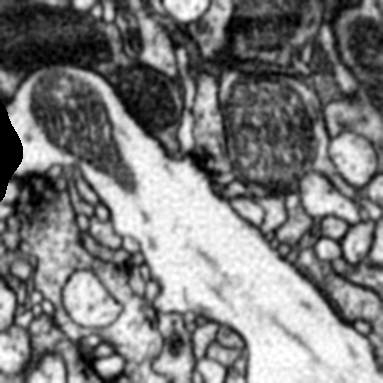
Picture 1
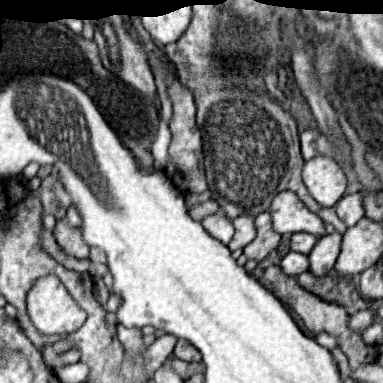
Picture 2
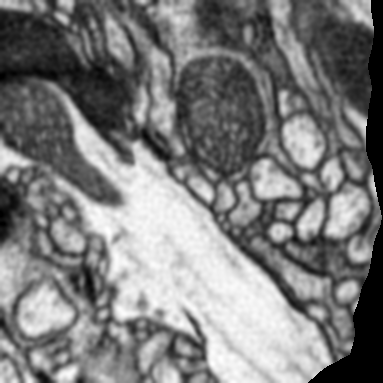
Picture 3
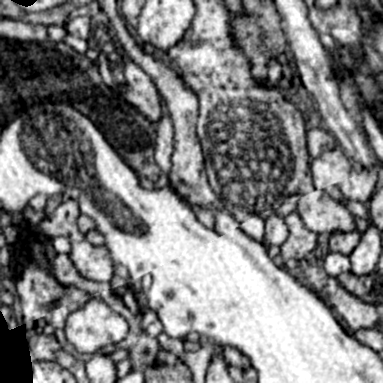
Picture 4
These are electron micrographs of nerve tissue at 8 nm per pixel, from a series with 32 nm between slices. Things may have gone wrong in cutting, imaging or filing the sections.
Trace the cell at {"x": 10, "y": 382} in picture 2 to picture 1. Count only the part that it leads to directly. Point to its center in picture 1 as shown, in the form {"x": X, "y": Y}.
{"x": 48, "y": 378}

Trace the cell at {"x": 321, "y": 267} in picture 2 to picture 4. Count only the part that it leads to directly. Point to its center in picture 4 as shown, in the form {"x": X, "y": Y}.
{"x": 364, "y": 259}

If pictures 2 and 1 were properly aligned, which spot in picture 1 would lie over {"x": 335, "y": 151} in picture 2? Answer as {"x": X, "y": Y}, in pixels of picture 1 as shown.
{"x": 363, "y": 124}

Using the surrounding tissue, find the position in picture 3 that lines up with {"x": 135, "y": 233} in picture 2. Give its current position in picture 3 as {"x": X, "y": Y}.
{"x": 130, "y": 215}

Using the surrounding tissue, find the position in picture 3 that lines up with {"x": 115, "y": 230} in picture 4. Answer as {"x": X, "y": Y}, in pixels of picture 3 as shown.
{"x": 93, "y": 201}

